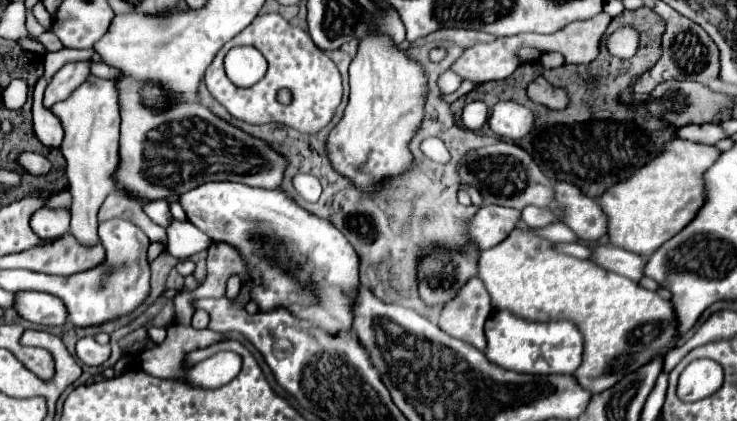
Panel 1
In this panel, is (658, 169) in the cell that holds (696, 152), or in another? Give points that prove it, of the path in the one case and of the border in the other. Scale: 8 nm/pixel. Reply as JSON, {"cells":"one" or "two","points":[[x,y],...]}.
{"cells":"one","points":[[678,164]]}

